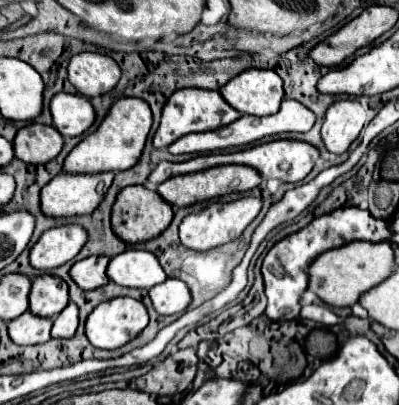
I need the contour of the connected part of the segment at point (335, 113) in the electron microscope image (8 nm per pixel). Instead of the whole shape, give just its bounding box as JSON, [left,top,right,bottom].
[322,100,366,154]

